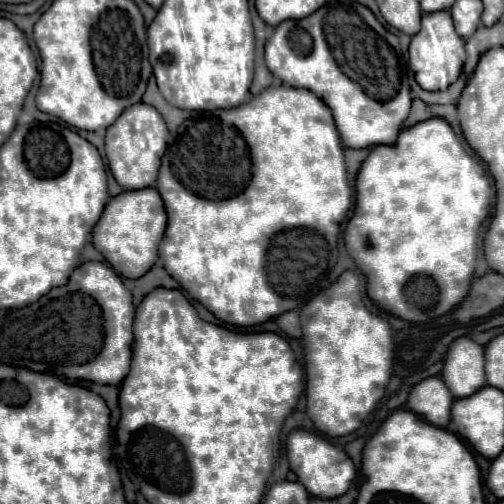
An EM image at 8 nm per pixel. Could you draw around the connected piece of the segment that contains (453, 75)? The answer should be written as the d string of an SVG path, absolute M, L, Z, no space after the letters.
M434 11L430 15L422 15L422 29L410 41L410 67L416 75L416 81L426 91L444 91L450 83L454 83L462 71L466 51L464 39L454 31L454 23L448 11Z

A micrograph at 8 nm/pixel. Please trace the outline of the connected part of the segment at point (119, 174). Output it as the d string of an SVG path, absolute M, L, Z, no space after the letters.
M136 103L106 129L106 157L110 171L122 189L142 189L156 183L160 159L166 151L168 129L162 115L146 103Z

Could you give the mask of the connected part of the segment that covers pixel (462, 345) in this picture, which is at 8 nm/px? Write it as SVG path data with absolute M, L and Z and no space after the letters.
M470 337L454 339L444 359L442 381L456 399L472 395L484 387L484 347Z

